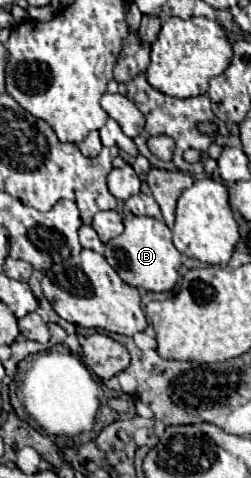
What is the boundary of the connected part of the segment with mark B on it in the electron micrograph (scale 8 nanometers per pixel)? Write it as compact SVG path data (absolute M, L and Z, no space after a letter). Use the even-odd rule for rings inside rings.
M126 216L124 232L106 244L104 252L108 264L118 272L118 276L136 288L144 288L148 292L168 292L178 282L178 270L182 266L182 254L172 244L170 228L148 216Z

